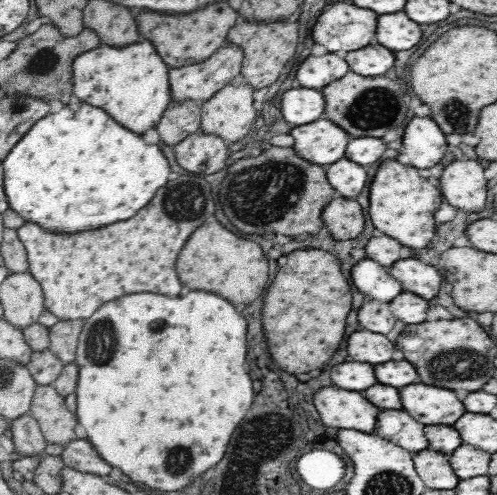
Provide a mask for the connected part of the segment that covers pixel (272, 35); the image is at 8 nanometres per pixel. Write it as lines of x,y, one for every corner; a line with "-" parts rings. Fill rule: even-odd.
243,21
234,25
226,34
225,44
232,43
242,49
242,68
239,80
250,85
252,90
266,88
276,82
282,68
298,48
298,23
276,21
273,23
254,23

